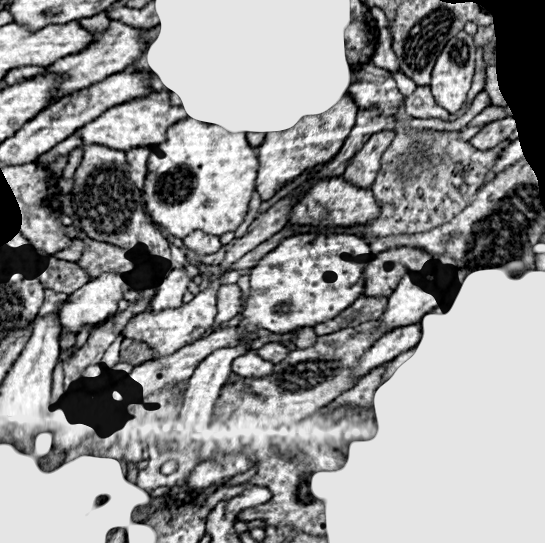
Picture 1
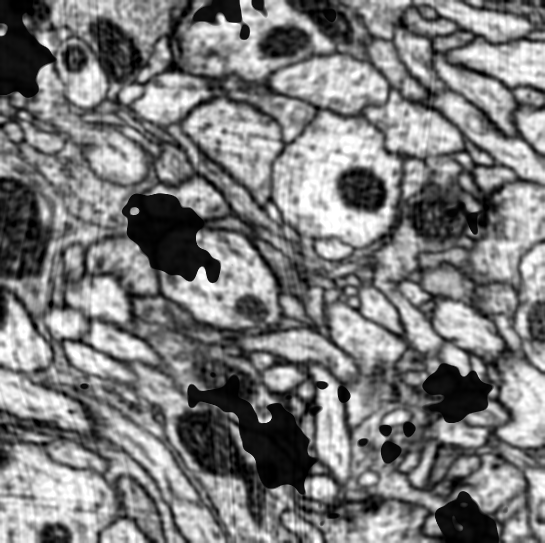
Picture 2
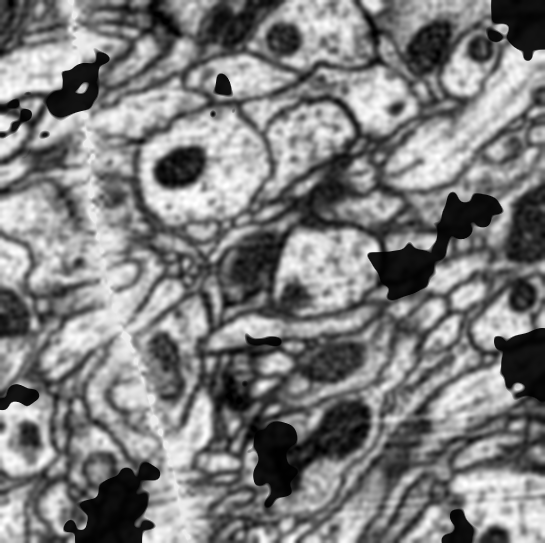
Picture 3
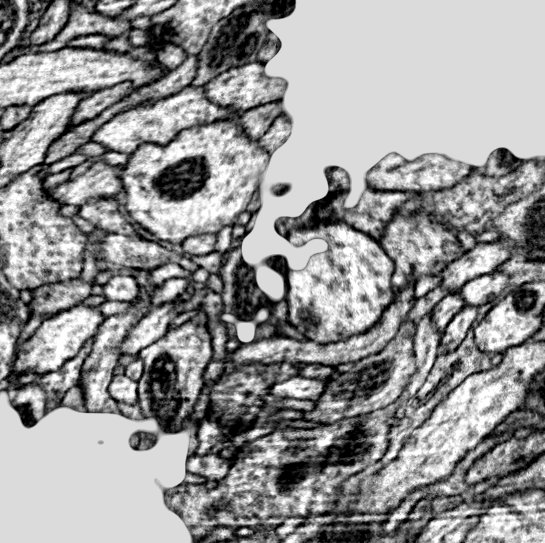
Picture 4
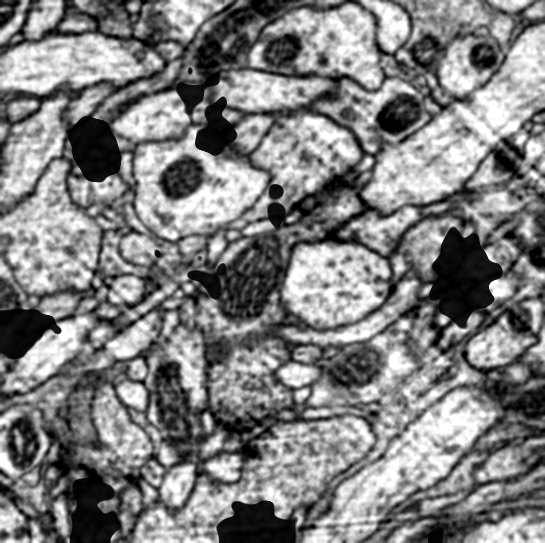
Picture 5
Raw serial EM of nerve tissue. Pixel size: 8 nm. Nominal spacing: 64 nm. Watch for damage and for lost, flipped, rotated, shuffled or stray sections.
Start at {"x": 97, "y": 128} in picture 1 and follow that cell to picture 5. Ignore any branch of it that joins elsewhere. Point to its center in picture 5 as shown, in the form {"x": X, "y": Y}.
{"x": 160, "y": 117}

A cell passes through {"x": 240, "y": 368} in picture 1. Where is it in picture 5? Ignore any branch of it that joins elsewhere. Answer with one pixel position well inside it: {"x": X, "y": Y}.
{"x": 294, "y": 375}

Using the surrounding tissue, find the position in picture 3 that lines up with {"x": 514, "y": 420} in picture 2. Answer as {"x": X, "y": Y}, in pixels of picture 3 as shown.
{"x": 40, "y": 436}

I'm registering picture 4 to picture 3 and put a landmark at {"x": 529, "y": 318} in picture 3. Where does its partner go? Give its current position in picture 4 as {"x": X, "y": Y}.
{"x": 535, "y": 314}

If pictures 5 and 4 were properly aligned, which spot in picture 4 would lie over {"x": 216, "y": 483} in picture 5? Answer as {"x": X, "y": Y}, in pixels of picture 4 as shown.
{"x": 198, "y": 480}

